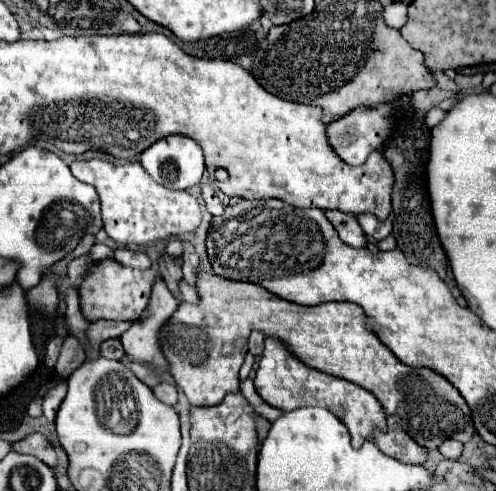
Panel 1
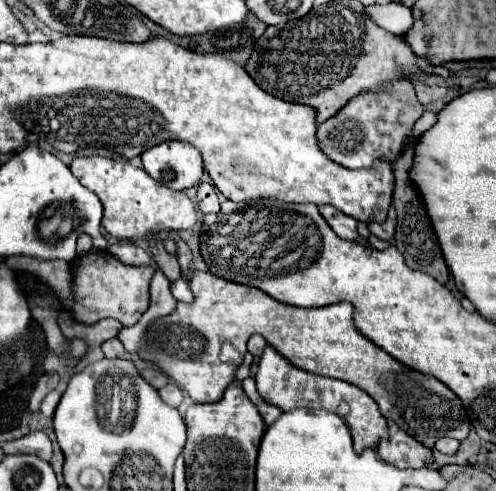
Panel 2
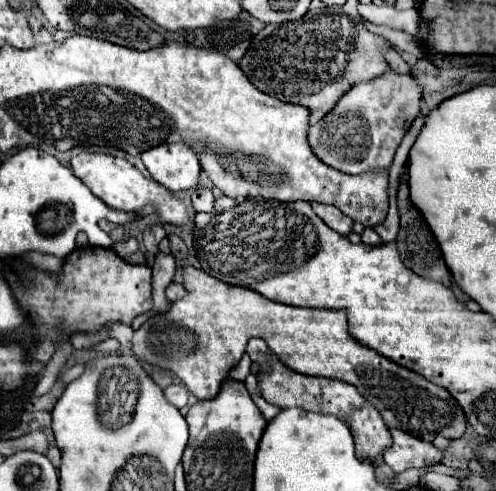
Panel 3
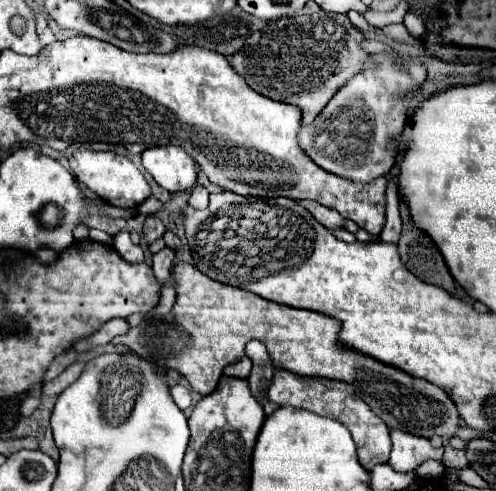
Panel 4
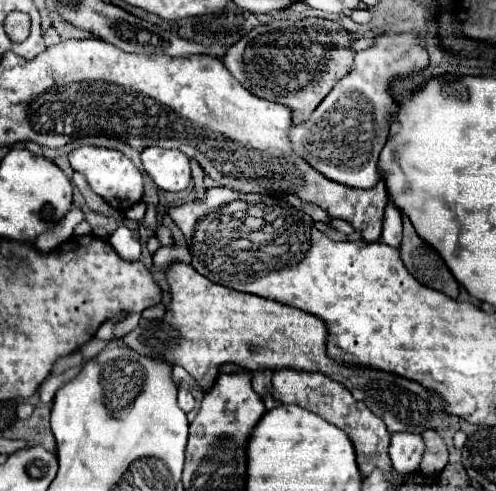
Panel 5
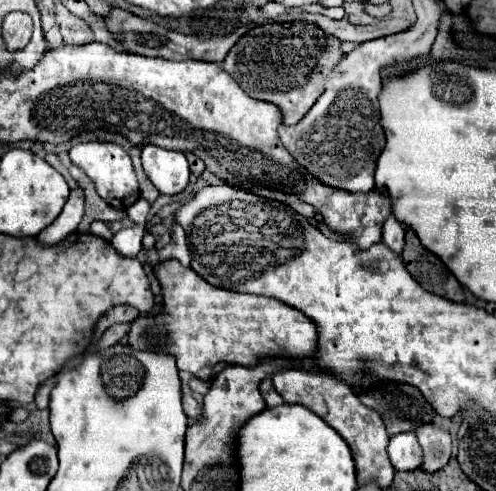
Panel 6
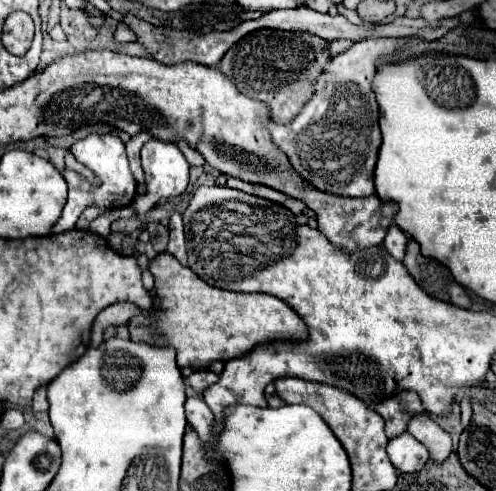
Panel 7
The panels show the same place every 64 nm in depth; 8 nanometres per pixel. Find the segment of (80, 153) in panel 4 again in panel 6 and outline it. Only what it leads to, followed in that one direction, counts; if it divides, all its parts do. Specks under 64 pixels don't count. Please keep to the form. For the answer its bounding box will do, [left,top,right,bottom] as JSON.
[70,140,140,210]

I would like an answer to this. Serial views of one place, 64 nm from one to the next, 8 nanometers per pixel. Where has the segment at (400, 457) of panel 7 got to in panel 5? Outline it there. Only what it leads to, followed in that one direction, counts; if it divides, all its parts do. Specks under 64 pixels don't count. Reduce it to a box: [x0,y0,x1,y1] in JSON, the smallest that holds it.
[390,432,424,474]

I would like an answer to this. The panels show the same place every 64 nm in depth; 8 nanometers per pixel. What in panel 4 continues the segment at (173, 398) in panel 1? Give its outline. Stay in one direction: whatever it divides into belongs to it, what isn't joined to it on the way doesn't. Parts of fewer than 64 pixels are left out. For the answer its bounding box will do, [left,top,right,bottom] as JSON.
[170,384,190,410]

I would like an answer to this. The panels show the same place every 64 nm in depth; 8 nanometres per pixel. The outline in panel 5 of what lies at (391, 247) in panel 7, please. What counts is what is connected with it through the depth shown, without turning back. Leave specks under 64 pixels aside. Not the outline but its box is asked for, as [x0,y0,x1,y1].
[380,204,402,248]

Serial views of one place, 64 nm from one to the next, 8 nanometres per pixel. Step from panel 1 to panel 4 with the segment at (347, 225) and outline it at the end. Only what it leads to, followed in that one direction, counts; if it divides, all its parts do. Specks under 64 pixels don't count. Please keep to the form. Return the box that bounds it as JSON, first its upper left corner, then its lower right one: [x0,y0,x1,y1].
[298,200,344,228]

